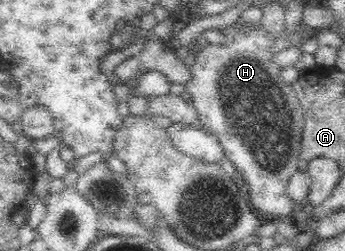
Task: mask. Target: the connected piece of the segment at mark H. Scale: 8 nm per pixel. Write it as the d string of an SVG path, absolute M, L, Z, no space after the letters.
M234 21L222 30L222 42L212 44L203 43L203 48L195 54L195 62L188 67L189 76L183 82L192 108L196 111L199 123L207 131L218 136L225 157L230 160L236 173L243 179L245 190L250 203L260 213L264 220L291 221L292 212L297 205L289 197L286 182L298 168L299 152L304 126L304 109L294 87L286 84L280 75L281 68L274 61L274 56L285 48L302 46L306 40L315 36L316 29L300 22L295 29L284 28L279 35L268 33L260 22L256 26L240 26Z

